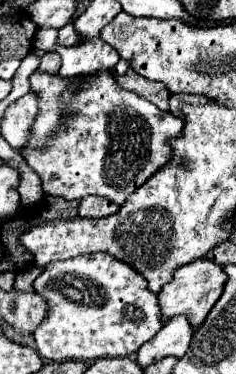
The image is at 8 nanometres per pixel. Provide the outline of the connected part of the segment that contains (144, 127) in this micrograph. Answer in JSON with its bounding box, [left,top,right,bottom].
[20,71,184,207]

